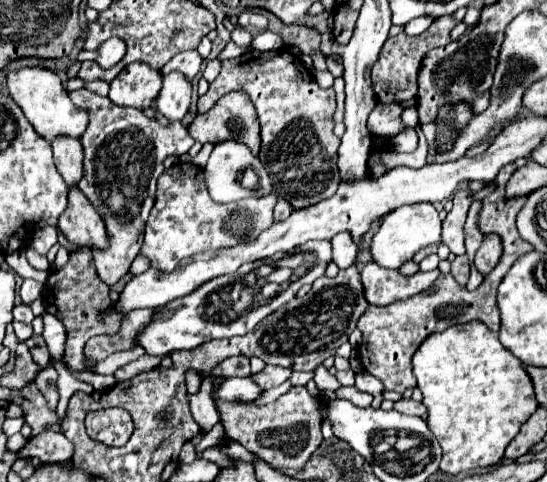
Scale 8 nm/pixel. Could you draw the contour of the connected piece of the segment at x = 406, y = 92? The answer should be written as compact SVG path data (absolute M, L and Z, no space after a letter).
M445 16L445 18L437 18L431 28L419 36L407 36L405 32L401 36L389 38L381 50L381 56L377 60L377 64L373 66L373 90L379 102L409 102L409 100L417 100L417 68L421 58L425 56L425 52L439 48L439 46L447 46L451 42L449 34L455 28L455 20L453 16Z

